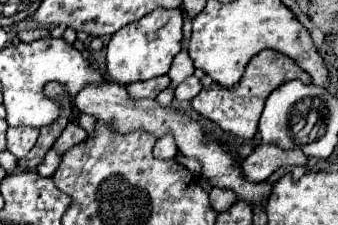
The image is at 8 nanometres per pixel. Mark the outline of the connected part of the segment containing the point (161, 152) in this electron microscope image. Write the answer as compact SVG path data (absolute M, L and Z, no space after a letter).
M168 135L164 139L158 139L154 145L154 157L156 159L174 159L176 155L176 145L172 143L172 139L168 139Z

